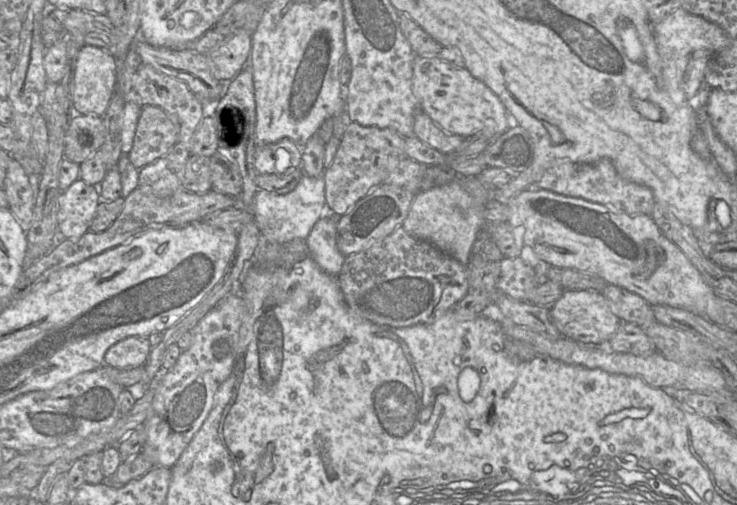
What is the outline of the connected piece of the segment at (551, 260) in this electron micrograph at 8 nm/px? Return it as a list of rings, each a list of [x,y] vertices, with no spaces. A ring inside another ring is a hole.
[[[550,190],[523,191],[507,202],[507,223],[525,229],[523,242],[550,266],[571,268],[603,278],[607,284],[627,289],[641,296],[651,306],[668,305],[705,316],[709,303],[717,295],[705,282],[700,271],[672,241],[666,238],[650,215],[629,215],[606,205]]]

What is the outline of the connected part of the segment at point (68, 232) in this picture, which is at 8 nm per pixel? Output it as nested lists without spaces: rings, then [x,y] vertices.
[[[81,179],[58,197],[57,223],[61,239],[77,240],[90,230],[101,197],[95,186]]]

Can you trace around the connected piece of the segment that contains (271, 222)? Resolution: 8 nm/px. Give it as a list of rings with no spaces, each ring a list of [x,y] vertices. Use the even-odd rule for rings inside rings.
[[[303,175],[294,190],[277,195],[266,190],[258,190],[251,205],[262,238],[267,243],[283,244],[295,239],[306,240],[317,221],[326,213],[325,181],[323,176]]]

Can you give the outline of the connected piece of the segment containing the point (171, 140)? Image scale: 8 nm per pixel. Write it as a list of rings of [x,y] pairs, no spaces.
[[[152,105],[142,106],[141,115],[134,135],[131,151],[127,154],[135,168],[142,167],[165,156],[178,140],[180,125],[176,116],[168,115],[159,107]]]

